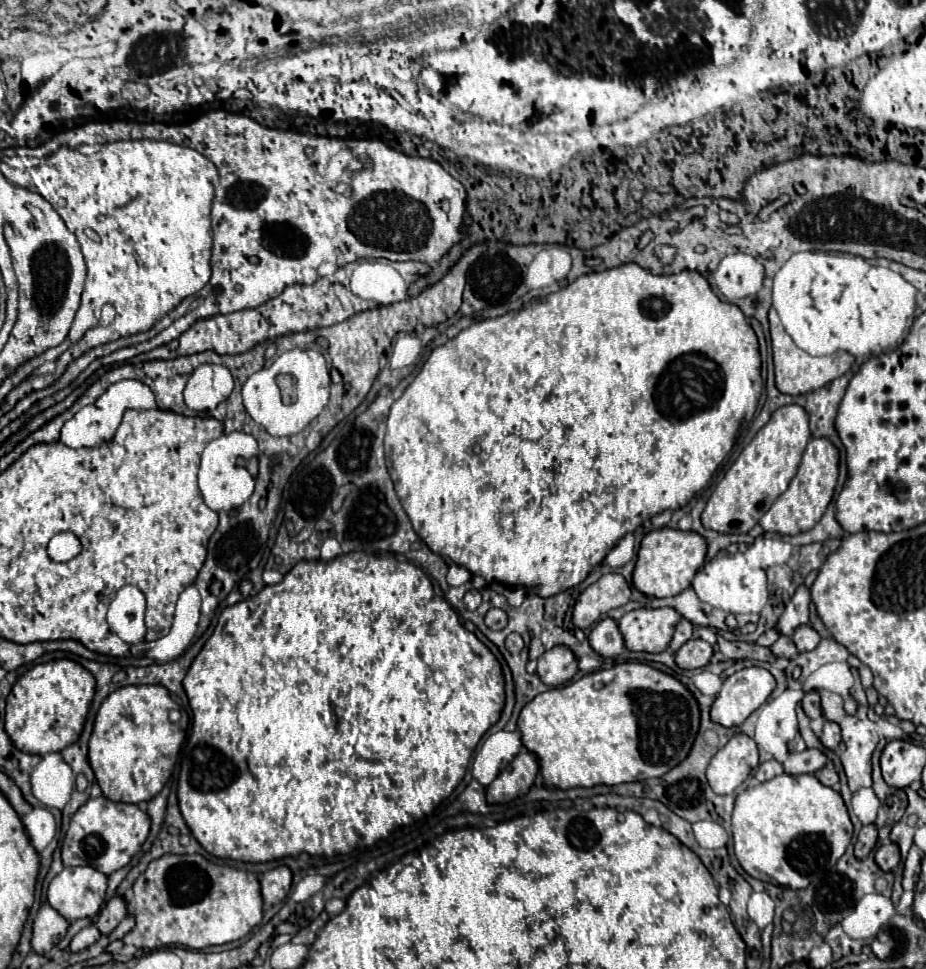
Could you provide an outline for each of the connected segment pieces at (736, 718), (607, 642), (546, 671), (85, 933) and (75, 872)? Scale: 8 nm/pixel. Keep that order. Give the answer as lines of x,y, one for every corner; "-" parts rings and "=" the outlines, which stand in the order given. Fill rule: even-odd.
751,666
735,672
723,682
723,688
711,708
711,720
721,726
739,726
773,692
775,678
769,670
=
613,618
599,620
589,634
589,642
591,642
593,650
597,654
601,654
603,658
613,658
625,650
625,642
623,642
623,636
619,630
619,622
=
553,646
539,656
537,674
547,686
561,686
577,674
577,658
567,646
=
89,924
87,928
83,928
83,930
73,938
73,942
71,942
69,948
71,948
71,952
79,952
79,950
85,950
87,946
95,944
99,938
101,938
101,934
99,934
97,926
95,926
95,924
=
67,866
47,890
49,904
69,922
95,916
105,900
107,876
91,866

